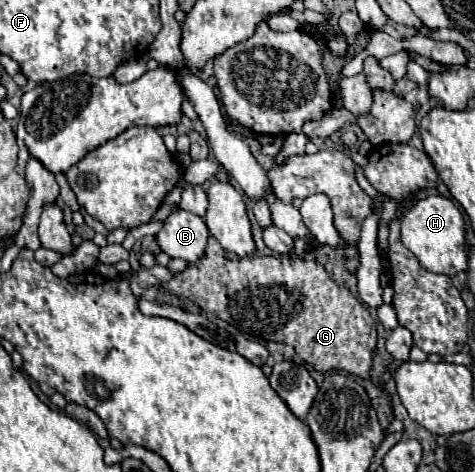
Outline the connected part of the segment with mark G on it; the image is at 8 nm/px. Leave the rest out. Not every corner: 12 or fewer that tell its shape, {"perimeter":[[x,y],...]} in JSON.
{"perimeter":[[312,251],[206,255],[162,289],[316,371],[370,379],[376,325]]}

